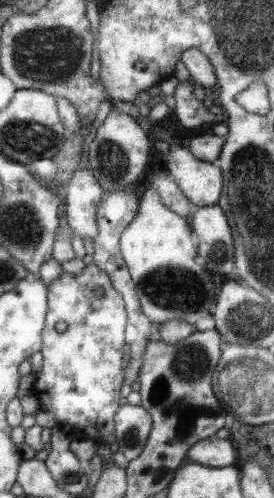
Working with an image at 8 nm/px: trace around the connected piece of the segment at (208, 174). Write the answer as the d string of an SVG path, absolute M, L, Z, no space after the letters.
M175 143L168 151L168 163L170 175L195 208L218 203L224 180L217 163L199 160L190 148Z

